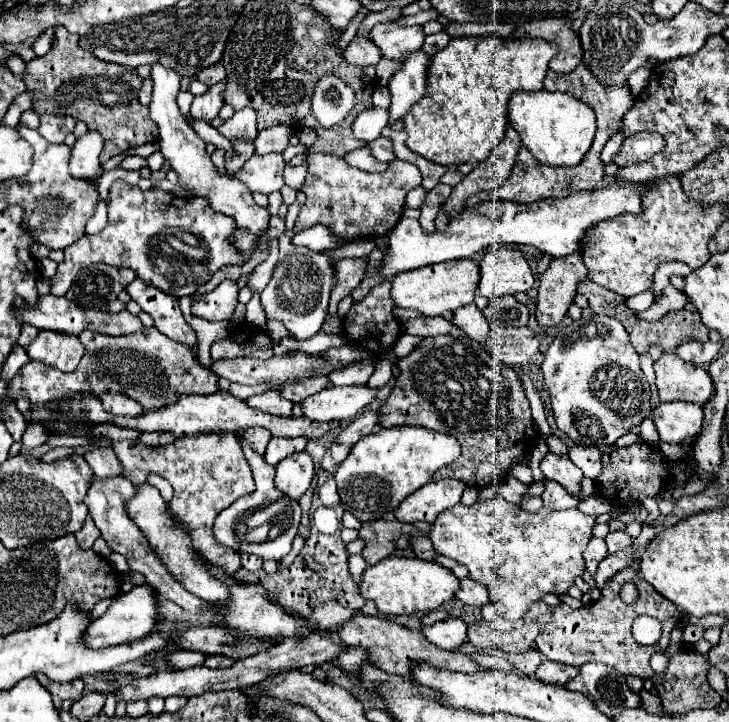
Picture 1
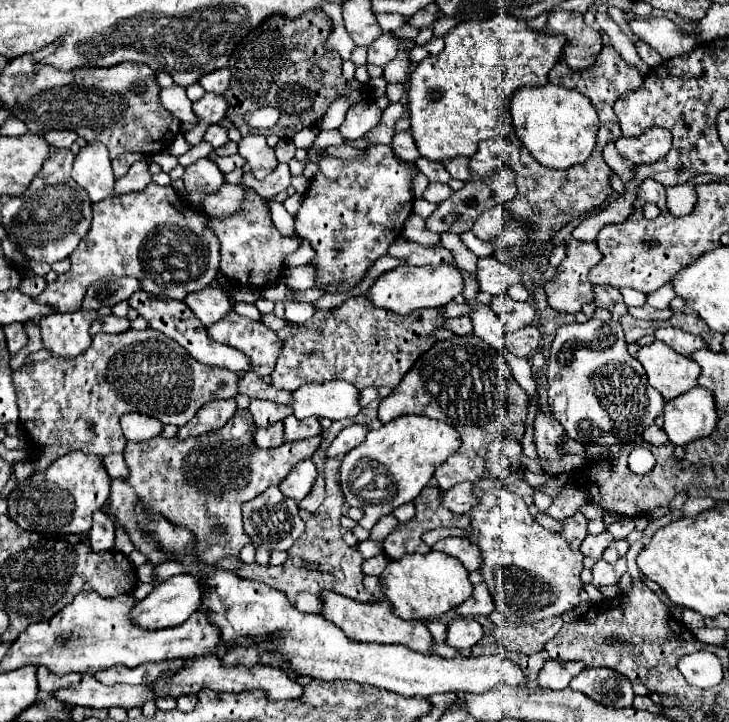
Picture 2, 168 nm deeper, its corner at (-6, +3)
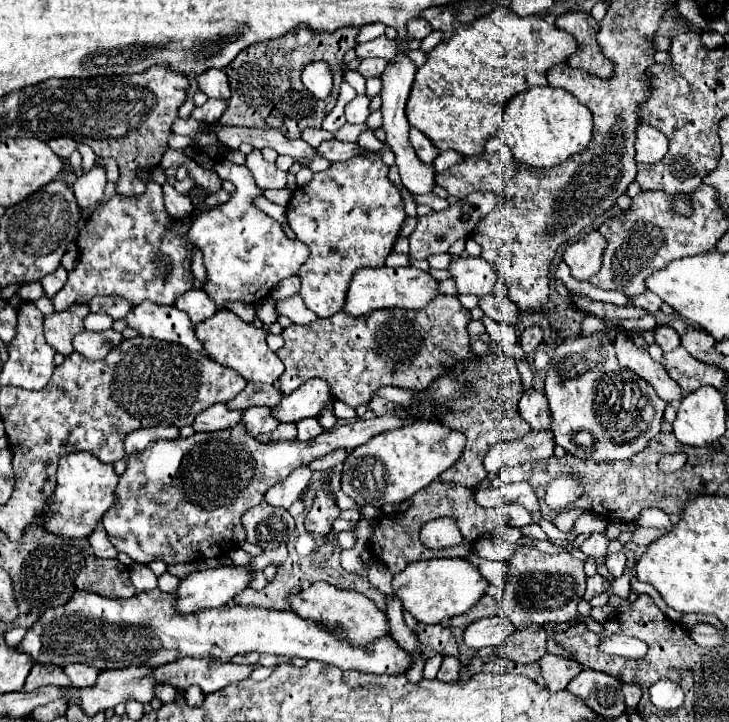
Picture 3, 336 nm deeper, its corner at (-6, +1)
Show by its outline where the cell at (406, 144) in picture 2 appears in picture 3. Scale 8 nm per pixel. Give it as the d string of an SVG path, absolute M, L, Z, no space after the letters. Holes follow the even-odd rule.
M410 129L410 143L412 143L412 147L414 147L414 151L416 151L416 157L422 161L422 163L432 163L434 161L434 157L438 155L438 151L436 151L436 147L432 147L432 143L430 143L430 139L424 135L424 133L420 133L418 129Z

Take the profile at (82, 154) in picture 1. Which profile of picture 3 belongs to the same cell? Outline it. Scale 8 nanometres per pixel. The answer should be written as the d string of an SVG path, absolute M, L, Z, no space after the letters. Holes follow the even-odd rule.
M94 163L94 167L82 173L74 183L74 195L82 205L82 209L100 201L104 195L104 187L106 187L106 167Z

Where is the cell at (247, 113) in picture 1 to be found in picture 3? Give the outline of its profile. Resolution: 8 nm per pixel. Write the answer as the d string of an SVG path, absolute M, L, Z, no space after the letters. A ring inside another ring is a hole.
M254 149L250 155L246 155L246 167L250 169L260 189L284 189L286 187L286 173L280 171L274 163L266 161L260 149Z

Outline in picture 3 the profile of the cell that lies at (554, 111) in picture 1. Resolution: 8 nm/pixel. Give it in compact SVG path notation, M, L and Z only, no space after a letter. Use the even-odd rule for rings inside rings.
M550 85L532 87L508 101L498 131L520 163L550 169L588 147L592 141L592 113L568 91Z

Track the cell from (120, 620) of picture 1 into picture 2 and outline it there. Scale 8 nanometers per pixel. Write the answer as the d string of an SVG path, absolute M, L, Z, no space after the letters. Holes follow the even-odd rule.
M174 575L170 579L166 579L164 583L158 583L154 587L154 591L142 599L130 613L132 621L136 625L144 625L144 629L164 629L164 627L176 627L180 623L184 623L192 613L202 609L202 601L204 601L204 593L208 591L208 585L204 581L200 581L194 575Z

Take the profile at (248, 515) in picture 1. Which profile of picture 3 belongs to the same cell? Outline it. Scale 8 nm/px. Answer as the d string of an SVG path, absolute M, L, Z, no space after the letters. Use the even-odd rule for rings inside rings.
M266 501L248 509L242 515L242 523L248 541L260 545L264 551L286 545L296 529L292 515L284 507L274 507Z

